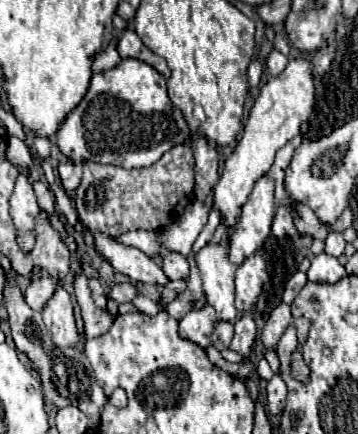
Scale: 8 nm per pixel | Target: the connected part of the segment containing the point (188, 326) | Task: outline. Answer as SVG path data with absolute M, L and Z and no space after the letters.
M205 304L197 310L191 310L185 318L181 318L179 332L183 338L199 344L201 348L207 348L211 346L211 334L215 330L215 324L217 324L215 310L209 304Z

